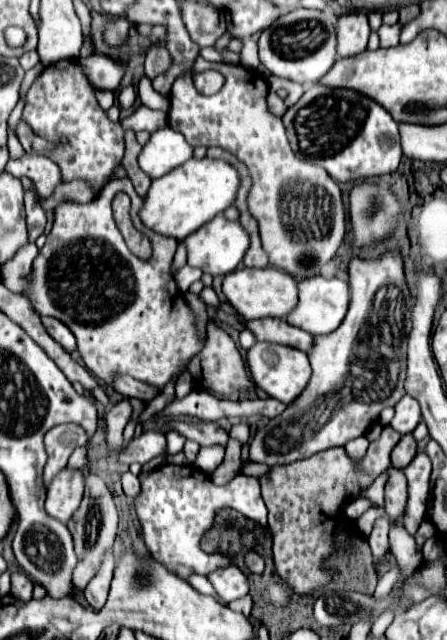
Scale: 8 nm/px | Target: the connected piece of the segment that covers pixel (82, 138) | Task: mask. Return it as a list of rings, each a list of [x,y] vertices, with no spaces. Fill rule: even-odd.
[[[64,59],[60,63],[48,65],[38,75],[38,79],[28,89],[28,101],[22,119],[48,141],[68,141],[66,145],[60,145],[56,151],[48,153],[48,159],[60,167],[62,181],[86,179],[94,187],[102,187],[124,157],[124,131],[120,123],[112,123],[100,109],[94,97],[94,89],[74,59]]]

